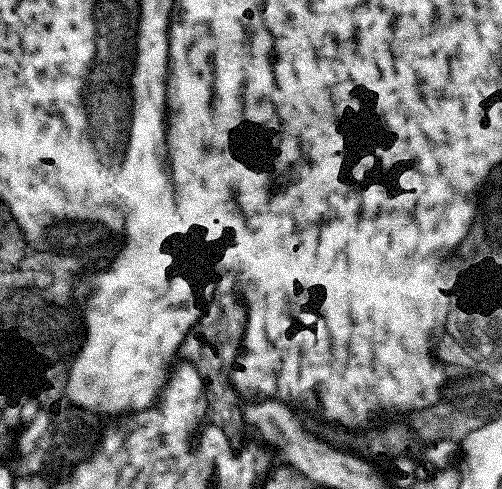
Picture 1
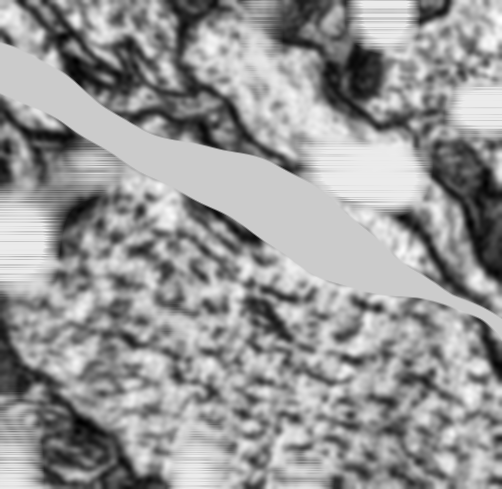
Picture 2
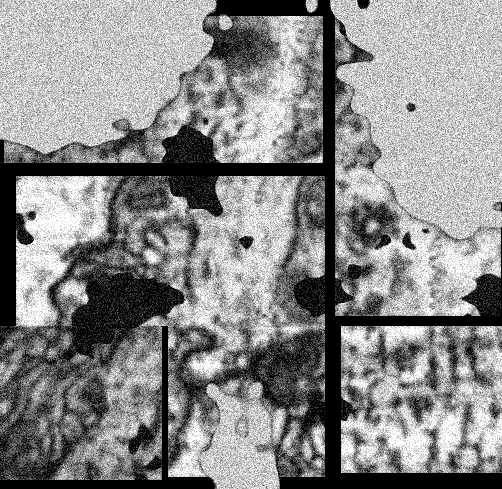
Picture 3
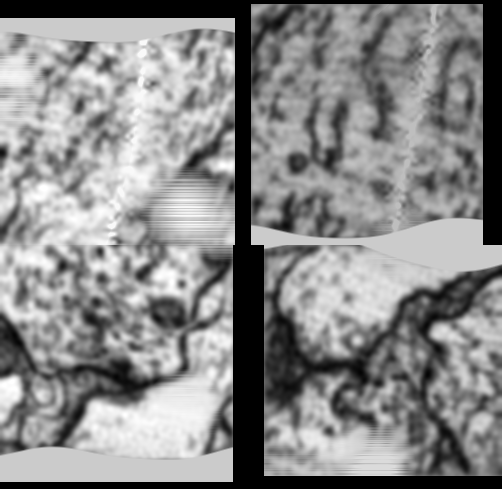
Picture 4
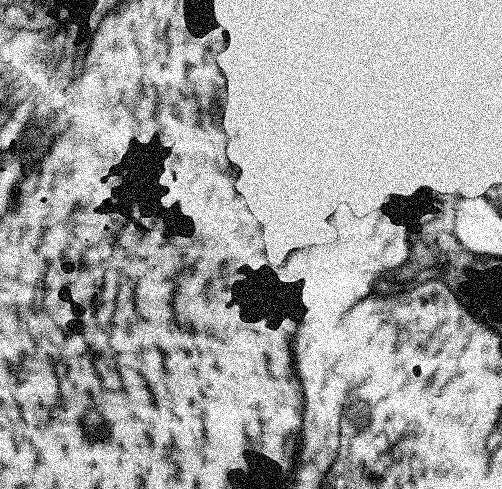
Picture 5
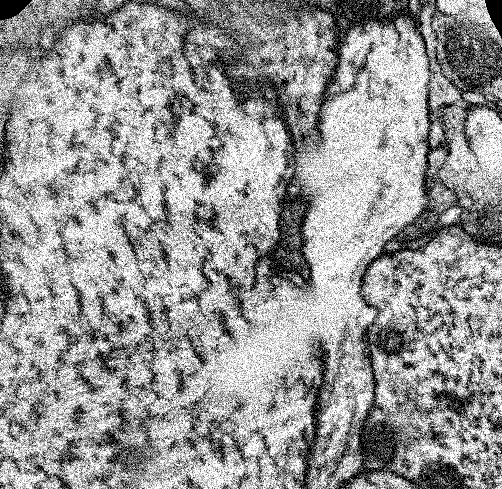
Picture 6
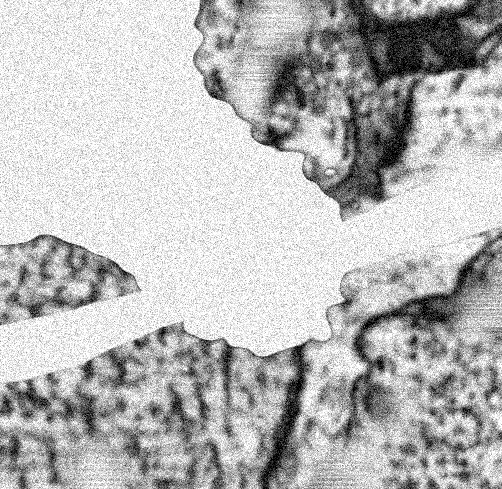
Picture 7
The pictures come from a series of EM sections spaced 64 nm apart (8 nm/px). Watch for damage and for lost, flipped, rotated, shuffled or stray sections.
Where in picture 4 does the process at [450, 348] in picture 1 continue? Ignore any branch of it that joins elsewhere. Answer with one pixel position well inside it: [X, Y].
[134, 228]

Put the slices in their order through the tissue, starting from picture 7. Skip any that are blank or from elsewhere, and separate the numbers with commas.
7, 6, 5, 4, 3, 2, 1

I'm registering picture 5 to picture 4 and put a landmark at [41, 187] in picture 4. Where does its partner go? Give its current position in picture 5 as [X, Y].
[158, 100]

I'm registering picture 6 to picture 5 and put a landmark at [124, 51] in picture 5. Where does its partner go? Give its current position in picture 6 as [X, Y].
[62, 112]

